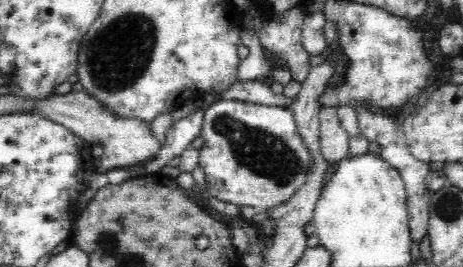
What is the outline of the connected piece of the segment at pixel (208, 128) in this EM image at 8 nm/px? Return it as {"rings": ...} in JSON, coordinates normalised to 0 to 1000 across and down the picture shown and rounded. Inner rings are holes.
{"rings":[[[464,375],[438,427],[434,517],[441,539],[430,554],[425,618],[438,625],[443,700],[467,745],[521,772],[544,772],[555,790],[581,787],[585,775],[620,757],[620,745],[661,670],[670,633],[670,584],[650,509],[641,502],[631,419],[618,401],[568,397],[518,375]]]}

